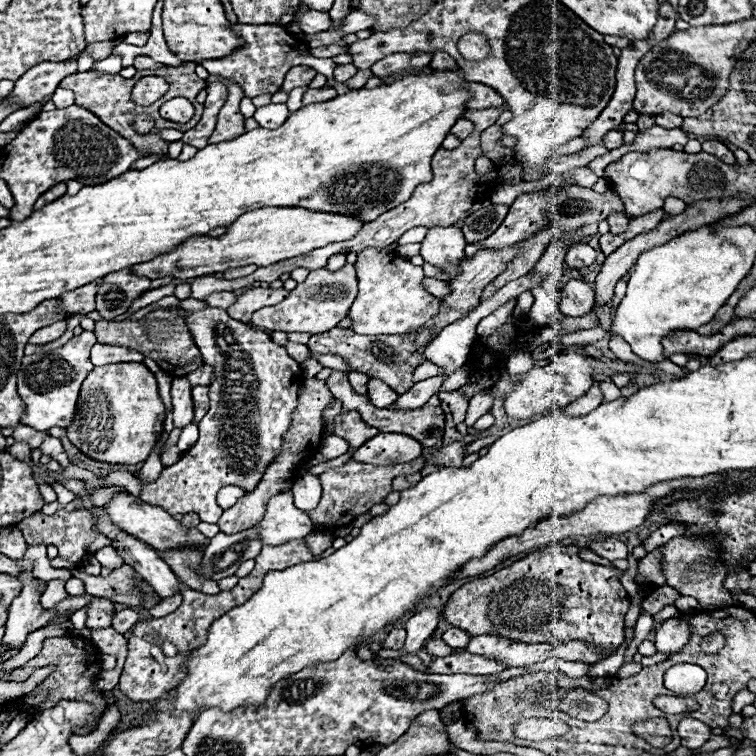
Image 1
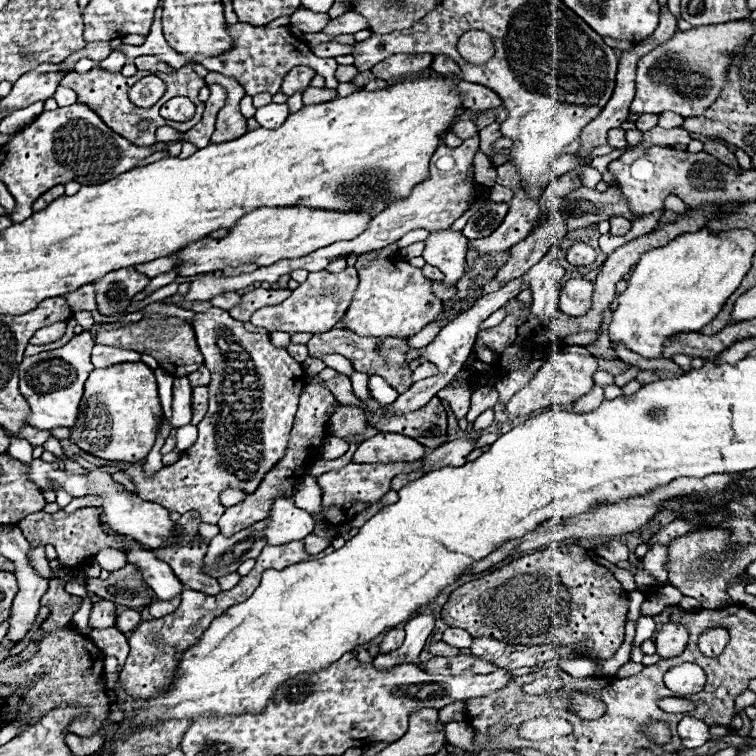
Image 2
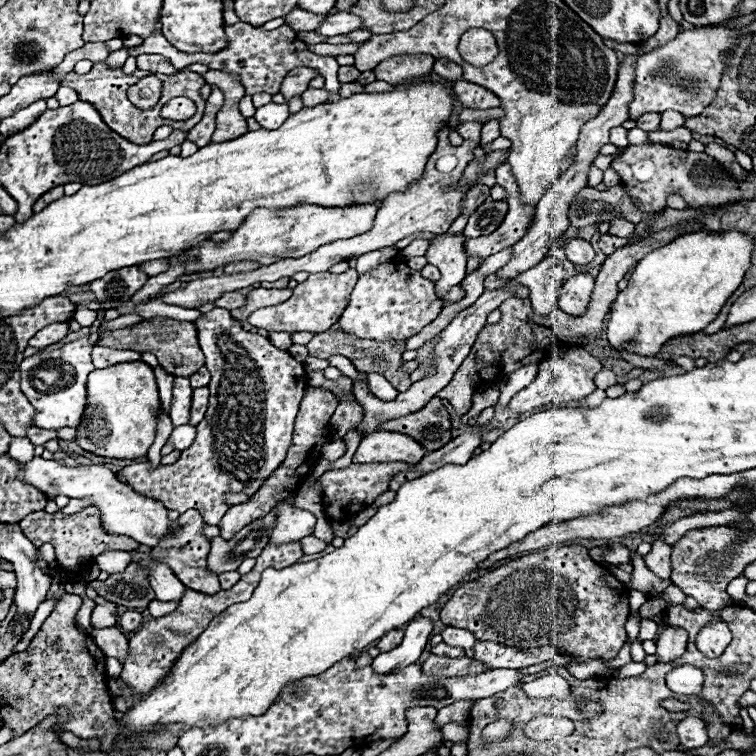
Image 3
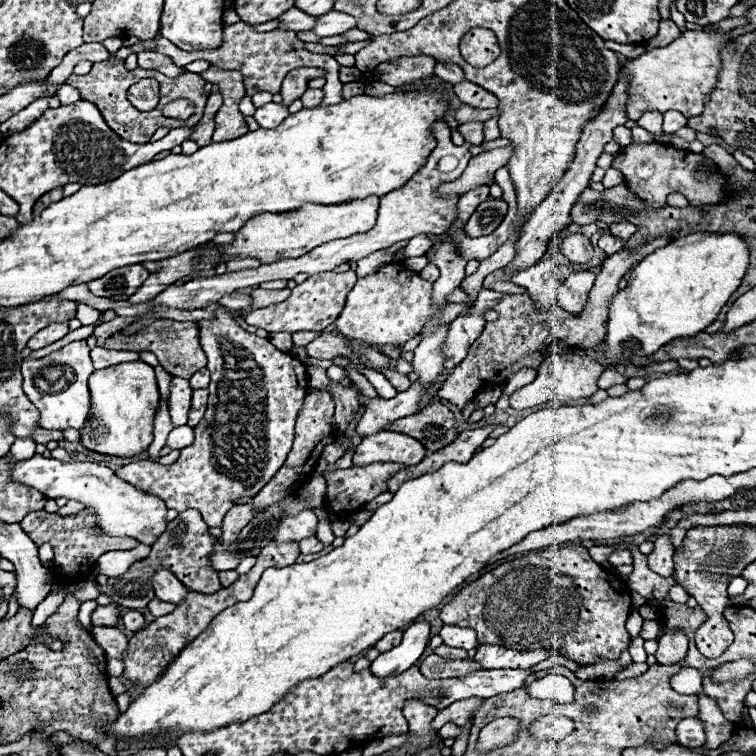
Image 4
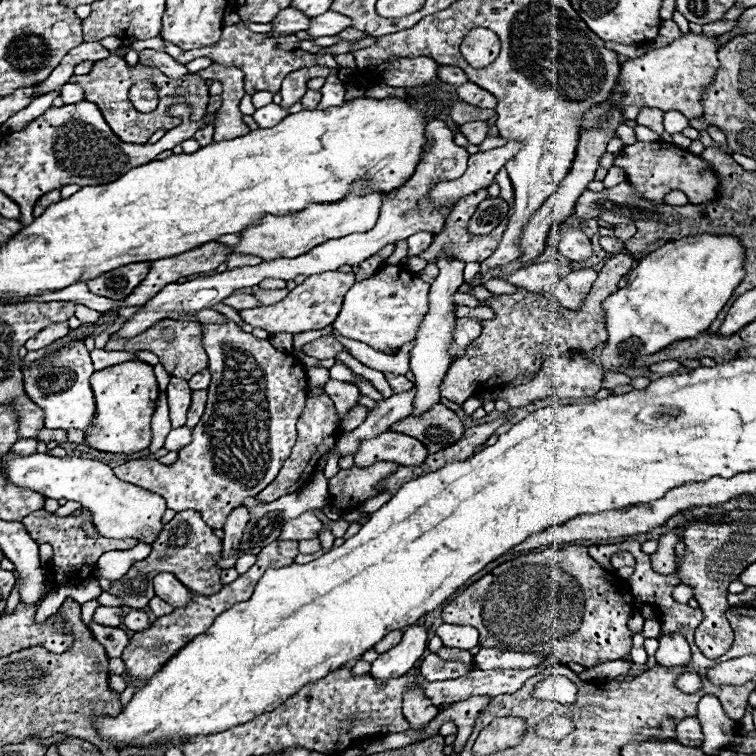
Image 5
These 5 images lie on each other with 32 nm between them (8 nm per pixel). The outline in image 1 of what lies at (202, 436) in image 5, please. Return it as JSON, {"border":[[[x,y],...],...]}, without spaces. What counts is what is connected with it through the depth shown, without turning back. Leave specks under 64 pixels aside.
{"border":[[[206,308],[200,312],[190,312],[186,324],[204,356],[204,362],[212,366],[210,410],[198,422],[200,438],[190,450],[182,454],[182,458],[176,464],[166,466],[154,482],[144,482],[140,478],[140,470],[134,470],[132,474],[140,482],[140,500],[154,506],[162,506],[170,514],[196,512],[202,522],[216,524],[220,514],[224,512],[216,502],[218,490],[224,486],[238,486],[246,492],[252,490],[264,476],[264,470],[280,456],[284,434],[290,428],[292,412],[296,408],[304,376],[300,376],[302,374],[300,364],[288,356],[284,346],[274,344],[266,332],[256,332],[246,328],[244,322],[236,322],[234,318],[228,316],[226,310]]]}

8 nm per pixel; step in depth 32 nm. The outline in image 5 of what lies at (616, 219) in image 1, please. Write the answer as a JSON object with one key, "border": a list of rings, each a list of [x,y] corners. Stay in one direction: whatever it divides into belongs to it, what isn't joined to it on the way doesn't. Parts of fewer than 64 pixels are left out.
{"border":[[[618,224],[618,226],[614,226],[614,234],[616,234],[618,240],[626,242],[636,234],[636,228],[632,224]]]}

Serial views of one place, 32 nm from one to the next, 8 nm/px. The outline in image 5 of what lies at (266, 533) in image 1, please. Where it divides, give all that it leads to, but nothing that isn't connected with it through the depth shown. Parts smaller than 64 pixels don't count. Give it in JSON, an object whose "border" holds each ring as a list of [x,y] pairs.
{"border":[[[304,512],[294,520],[288,520],[282,528],[282,540],[314,540],[324,530],[324,524],[312,514]]]}

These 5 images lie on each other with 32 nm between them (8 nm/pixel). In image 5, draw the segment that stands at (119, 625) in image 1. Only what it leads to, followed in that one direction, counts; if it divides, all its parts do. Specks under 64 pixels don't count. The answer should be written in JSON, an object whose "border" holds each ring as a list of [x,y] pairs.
{"border":[[[132,610],[124,616],[124,626],[132,632],[140,632],[140,630],[148,630],[148,626],[152,626],[152,622],[144,610]]]}

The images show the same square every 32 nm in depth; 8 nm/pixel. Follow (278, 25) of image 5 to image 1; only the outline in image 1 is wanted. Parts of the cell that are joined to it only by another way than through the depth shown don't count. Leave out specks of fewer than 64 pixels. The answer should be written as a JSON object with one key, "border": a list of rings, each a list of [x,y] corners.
{"border":[[[306,10],[302,14],[294,14],[294,20],[296,24],[300,24],[300,30],[304,34],[318,34],[318,32],[324,32],[328,30],[330,26],[330,16],[326,12],[316,12],[316,10]]]}

